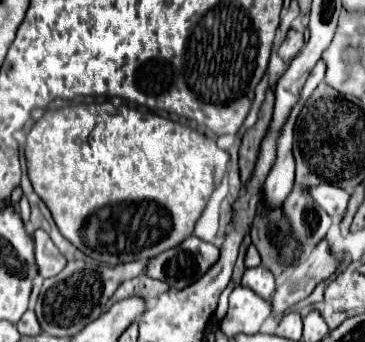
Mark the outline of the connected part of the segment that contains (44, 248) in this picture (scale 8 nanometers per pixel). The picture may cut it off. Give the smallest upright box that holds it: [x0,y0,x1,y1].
[34,231,66,279]

